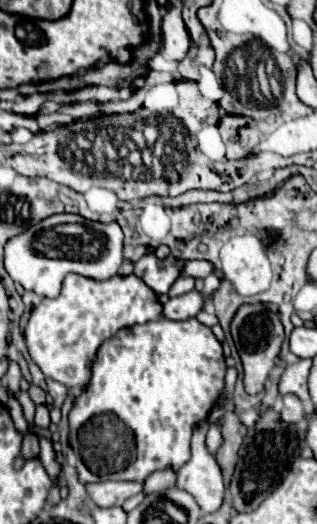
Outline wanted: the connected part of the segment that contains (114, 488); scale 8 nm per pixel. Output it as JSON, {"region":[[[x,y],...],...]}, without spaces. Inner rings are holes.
{"region":[[[107,480],[107,482],[87,484],[89,496],[101,508],[121,506],[127,498],[139,494],[141,490],[143,490],[143,482],[127,482],[127,480],[115,480],[115,482]]]}

